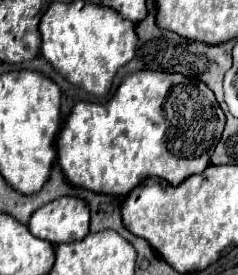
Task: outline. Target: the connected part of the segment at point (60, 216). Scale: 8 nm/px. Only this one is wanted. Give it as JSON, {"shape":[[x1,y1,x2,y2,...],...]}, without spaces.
{"shape":[[59,197,31,215,29,231,53,245,79,241,89,233,89,207,79,197]]}

